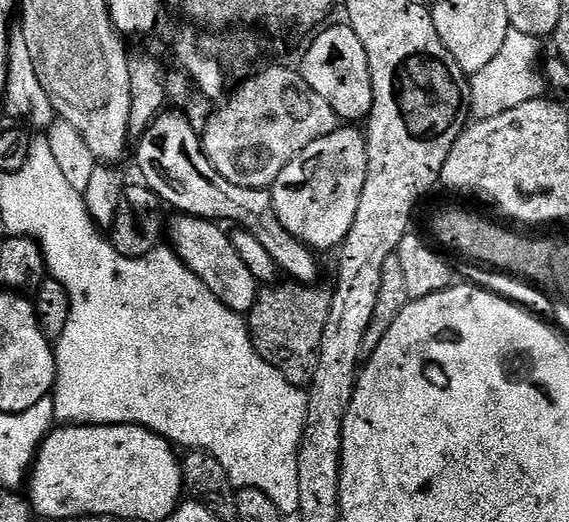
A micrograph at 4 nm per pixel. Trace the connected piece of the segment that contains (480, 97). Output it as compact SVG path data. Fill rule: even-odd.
M510 28L501 51L493 57L493 61L472 74L469 79L470 116L476 120L486 120L497 117L529 100L542 98L547 88L544 74L535 67L534 49L531 37L521 30Z

